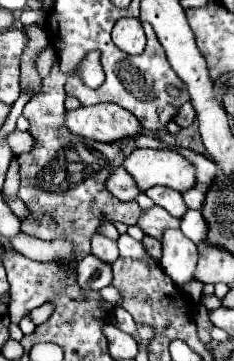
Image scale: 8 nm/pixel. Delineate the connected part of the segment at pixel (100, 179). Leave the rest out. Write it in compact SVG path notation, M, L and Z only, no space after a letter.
M55 58L49 76L43 78L39 94L35 94L33 100L29 100L23 108L23 116L29 120L29 134L33 136L35 144L29 152L17 156L21 176L17 196L25 202L25 206L31 212L27 218L21 220L21 232L41 240L57 240L57 238L67 240L73 246L73 256L55 258L53 262L69 264L73 270L71 276L73 280L77 280L77 264L83 256L91 252L89 250L91 234L103 222L123 222L131 226L135 224L137 214L141 212L135 202L119 202L105 190L105 178L109 176L109 170L121 166L121 162L129 152L133 152L135 148L155 148L155 150L175 150L177 154L185 156L195 168L195 184L183 192L183 200L192 210L201 208L201 198L205 198L205 190L209 188L209 182L215 178L217 166L207 156L181 146L169 146L149 132L139 132L135 136L127 136L117 142L93 142L89 138L73 136L65 128L63 84L65 76L61 74L59 60Z

